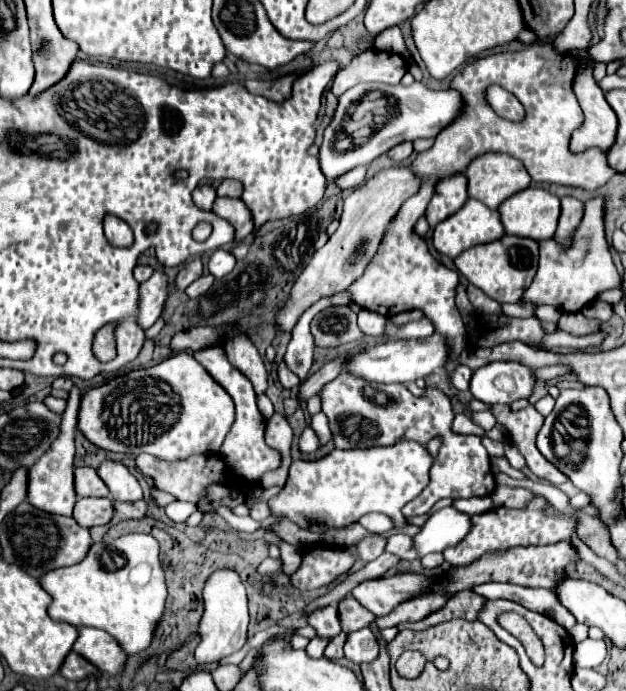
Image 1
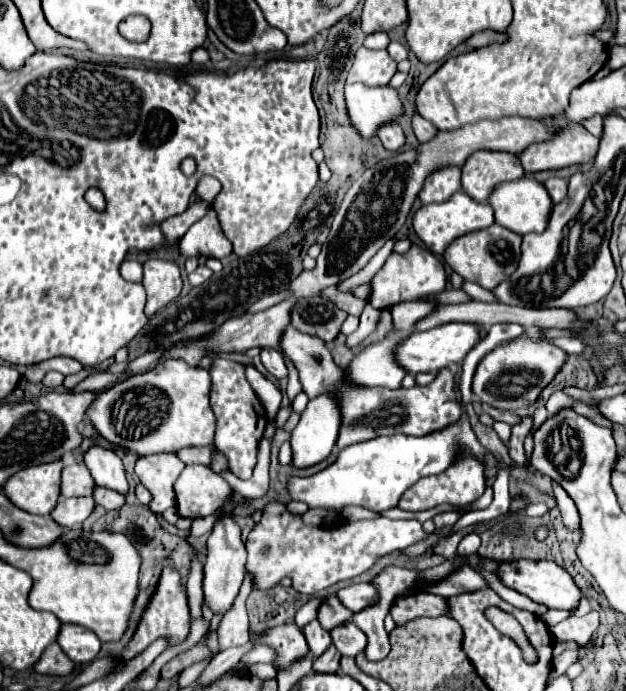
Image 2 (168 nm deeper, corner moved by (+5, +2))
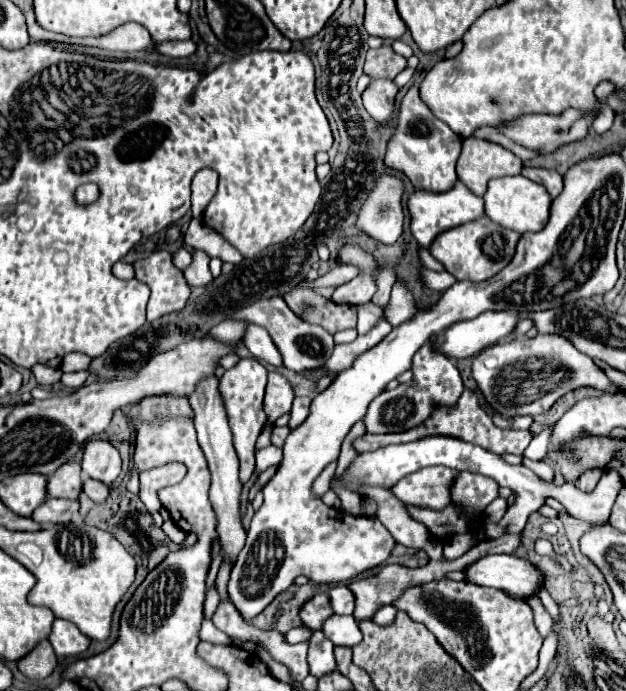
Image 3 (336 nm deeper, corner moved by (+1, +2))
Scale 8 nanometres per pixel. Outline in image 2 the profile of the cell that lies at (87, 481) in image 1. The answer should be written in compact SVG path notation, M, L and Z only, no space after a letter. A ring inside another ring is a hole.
M72 464L62 470L62 484L60 484L60 494L64 498L70 496L92 496L94 492L94 480L92 474L88 472L86 464Z

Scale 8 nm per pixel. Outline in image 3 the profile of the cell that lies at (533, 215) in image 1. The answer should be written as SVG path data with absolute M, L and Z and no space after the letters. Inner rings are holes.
M512 176L512 178L492 178L488 182L486 194L484 194L484 212L490 220L496 224L516 230L520 234L524 232L540 232L544 224L548 222L548 212L550 212L550 194L542 184L536 184L524 176Z

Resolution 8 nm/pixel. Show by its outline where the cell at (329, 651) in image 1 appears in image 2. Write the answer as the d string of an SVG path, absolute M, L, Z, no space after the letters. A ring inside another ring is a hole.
M334 644L328 648L328 652L324 652L314 660L312 668L314 672L340 672L340 654L334 648Z

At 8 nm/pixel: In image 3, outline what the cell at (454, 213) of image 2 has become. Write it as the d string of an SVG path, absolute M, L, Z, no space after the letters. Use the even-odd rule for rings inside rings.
M456 182L452 190L446 192L428 192L428 190L414 190L408 196L408 212L410 212L410 228L412 228L412 236L416 238L416 242L424 248L428 248L432 244L432 240L454 226L478 220L480 216L484 216L484 200L476 194L472 194L462 182Z

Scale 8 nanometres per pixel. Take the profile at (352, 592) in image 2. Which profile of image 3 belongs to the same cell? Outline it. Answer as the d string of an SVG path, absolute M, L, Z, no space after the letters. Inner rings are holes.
M340 584L328 590L328 598L332 604L334 614L352 614L354 610L354 596L352 592L348 592L348 586Z

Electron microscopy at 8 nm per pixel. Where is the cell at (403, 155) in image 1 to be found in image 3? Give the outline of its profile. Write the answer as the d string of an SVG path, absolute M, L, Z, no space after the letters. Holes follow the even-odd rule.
M378 78L368 84L368 88L362 92L364 108L370 116L374 116L376 122L386 122L394 110L394 96L398 94L398 86L394 80Z

